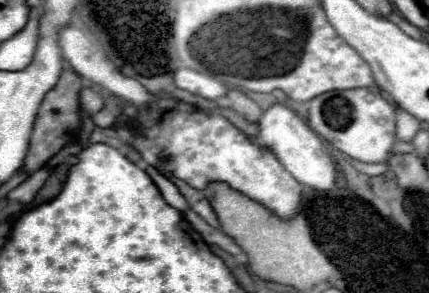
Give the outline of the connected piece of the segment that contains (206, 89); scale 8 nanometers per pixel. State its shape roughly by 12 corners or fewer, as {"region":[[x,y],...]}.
{"region":[[178,69],[174,83],[206,99],[220,99],[224,83],[194,69]]}

